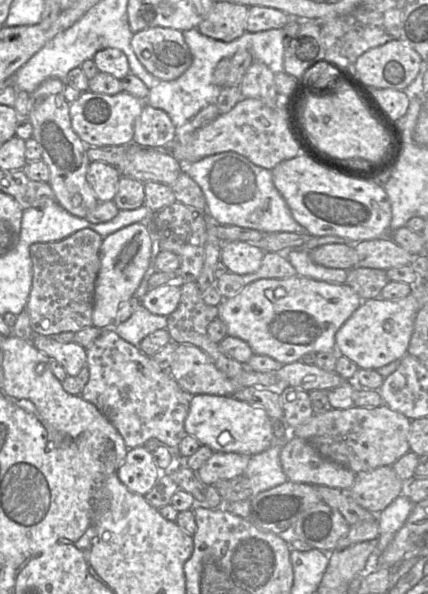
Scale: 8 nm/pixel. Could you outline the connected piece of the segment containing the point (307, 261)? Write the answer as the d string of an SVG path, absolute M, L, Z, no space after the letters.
M292 249L286 254L287 260L295 268L297 275L335 284L346 282L348 270L318 265L309 257L309 251Z

